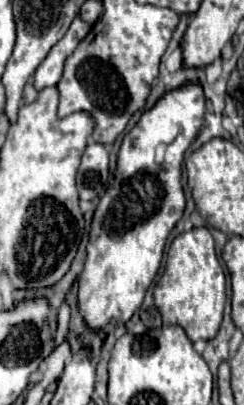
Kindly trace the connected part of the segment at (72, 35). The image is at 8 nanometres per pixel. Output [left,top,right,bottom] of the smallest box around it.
[35,17,91,91]

